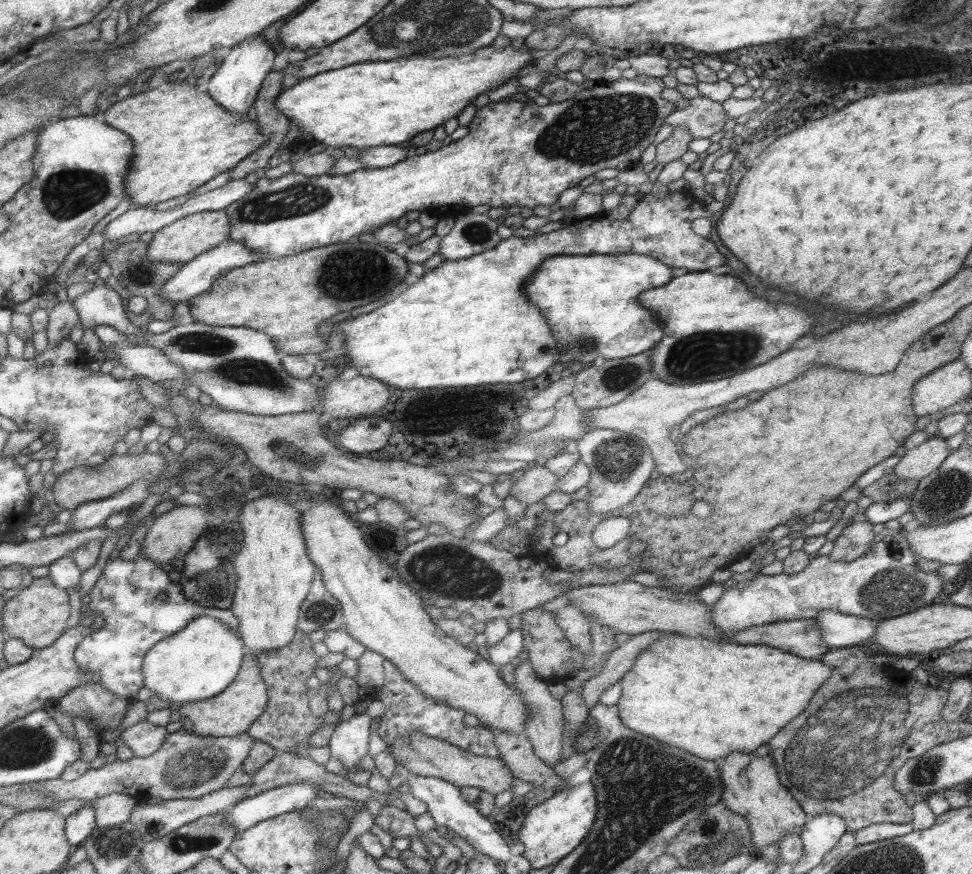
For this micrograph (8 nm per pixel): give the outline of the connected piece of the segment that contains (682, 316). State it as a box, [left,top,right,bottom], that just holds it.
[636,271,813,384]

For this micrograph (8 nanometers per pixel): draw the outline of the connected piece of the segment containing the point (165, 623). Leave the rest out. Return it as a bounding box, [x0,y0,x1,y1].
[72,555,239,703]

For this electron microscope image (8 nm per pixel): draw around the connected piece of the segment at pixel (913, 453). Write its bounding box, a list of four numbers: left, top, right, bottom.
[893,436,950,481]

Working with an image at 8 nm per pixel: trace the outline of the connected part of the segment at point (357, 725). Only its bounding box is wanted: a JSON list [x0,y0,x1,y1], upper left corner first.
[328,711,373,772]

